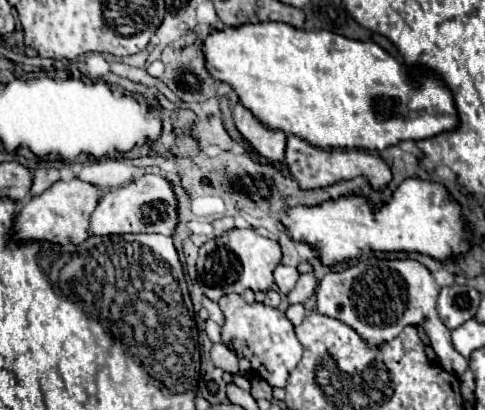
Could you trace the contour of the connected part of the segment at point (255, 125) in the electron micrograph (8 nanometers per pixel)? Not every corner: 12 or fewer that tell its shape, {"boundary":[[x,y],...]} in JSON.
{"boundary":[[233,110],[241,136],[267,160],[285,158],[285,132]]}

